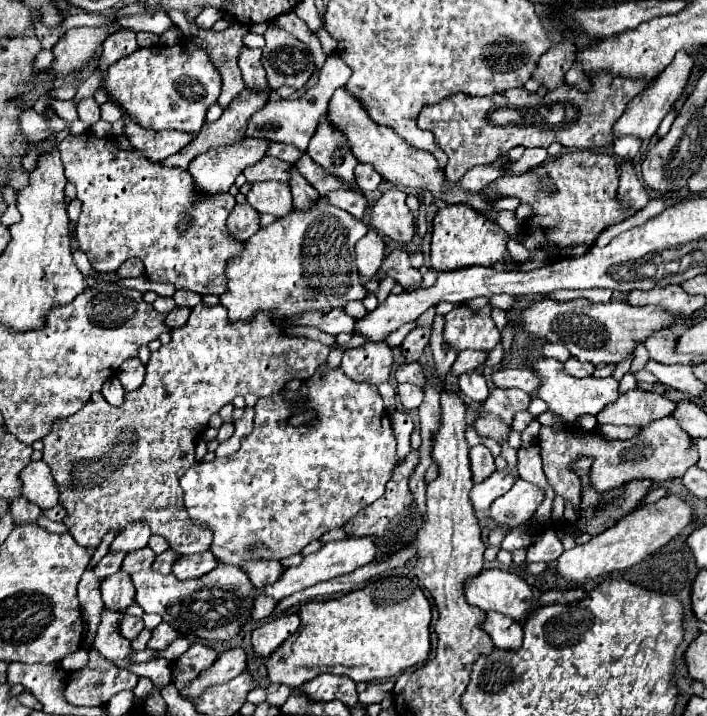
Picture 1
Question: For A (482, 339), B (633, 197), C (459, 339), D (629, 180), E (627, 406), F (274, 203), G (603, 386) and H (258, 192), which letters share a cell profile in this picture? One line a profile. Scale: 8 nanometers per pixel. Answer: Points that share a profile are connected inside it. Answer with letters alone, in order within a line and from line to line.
A C
B D
E
F H
G

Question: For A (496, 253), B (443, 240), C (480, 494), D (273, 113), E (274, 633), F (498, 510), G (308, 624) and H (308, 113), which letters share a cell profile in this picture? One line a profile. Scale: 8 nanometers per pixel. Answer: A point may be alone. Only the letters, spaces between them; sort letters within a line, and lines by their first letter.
A B
C
D H
E
F
G

